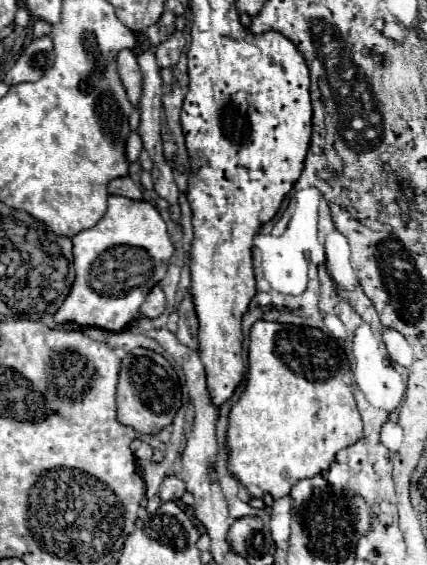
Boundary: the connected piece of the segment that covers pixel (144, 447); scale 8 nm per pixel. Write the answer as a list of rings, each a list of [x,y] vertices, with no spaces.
[[[135,439],[135,441],[131,443],[131,451],[133,451],[133,455],[135,455],[139,461],[151,461],[151,457],[153,457],[153,449],[151,449],[147,443],[139,441],[139,439]]]

